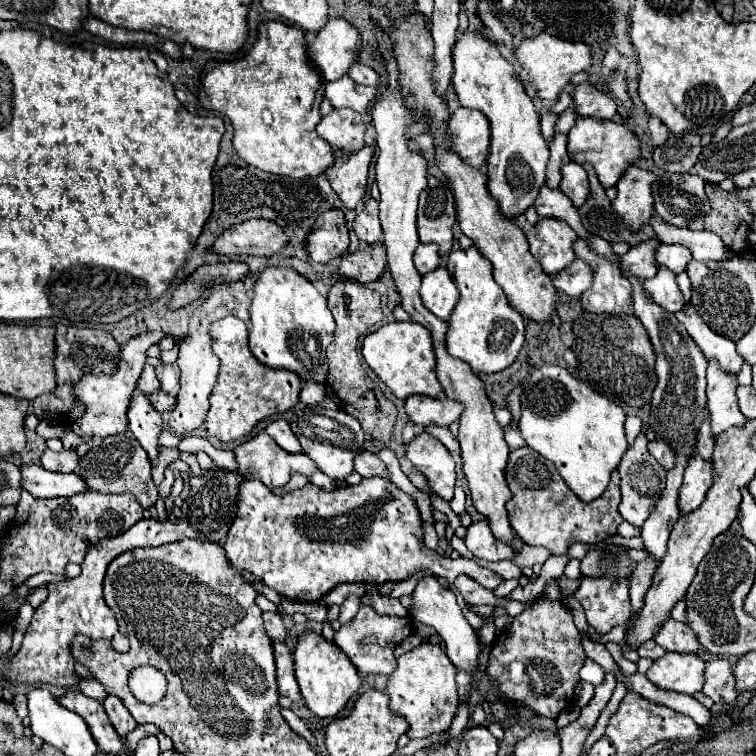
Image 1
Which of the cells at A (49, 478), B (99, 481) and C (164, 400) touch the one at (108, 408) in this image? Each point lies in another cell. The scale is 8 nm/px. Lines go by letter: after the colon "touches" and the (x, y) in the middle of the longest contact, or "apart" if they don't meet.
A: apart
B: touches (112, 435)
C: apart

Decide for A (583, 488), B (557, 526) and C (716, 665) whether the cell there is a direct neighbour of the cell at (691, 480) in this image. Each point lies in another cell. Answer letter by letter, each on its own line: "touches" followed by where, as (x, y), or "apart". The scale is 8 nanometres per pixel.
A: apart
B: apart
C: apart

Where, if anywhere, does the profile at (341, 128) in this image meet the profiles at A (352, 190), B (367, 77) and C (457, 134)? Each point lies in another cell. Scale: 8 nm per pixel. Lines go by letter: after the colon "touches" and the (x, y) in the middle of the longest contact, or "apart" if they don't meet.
A: touches (349, 153)
B: apart
C: apart

